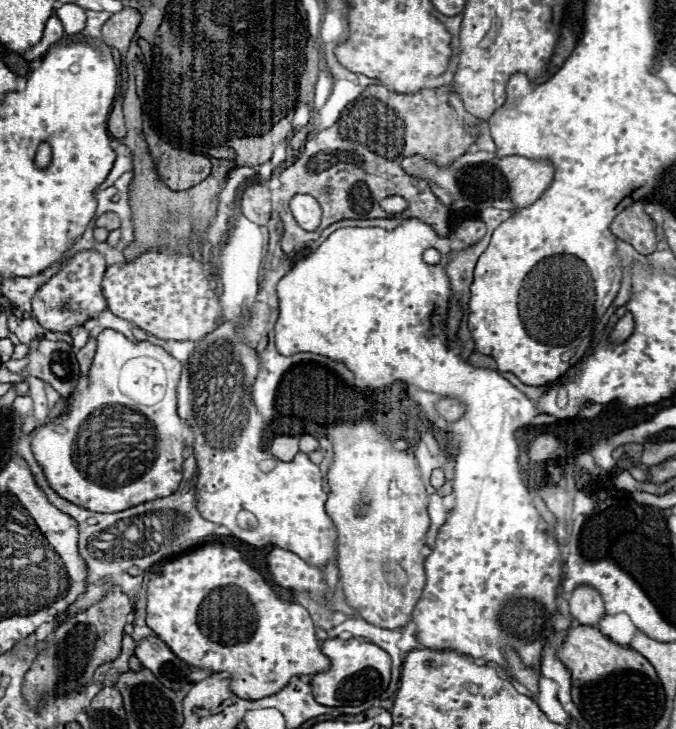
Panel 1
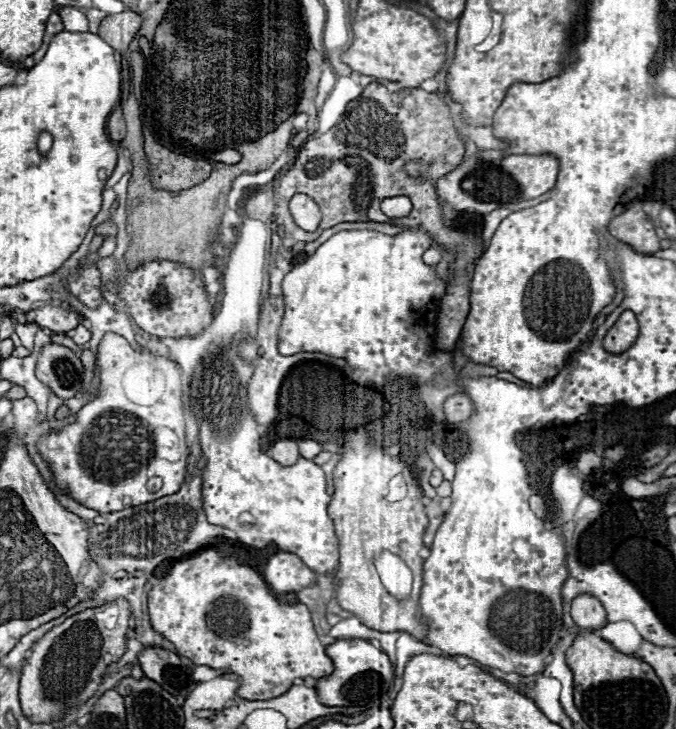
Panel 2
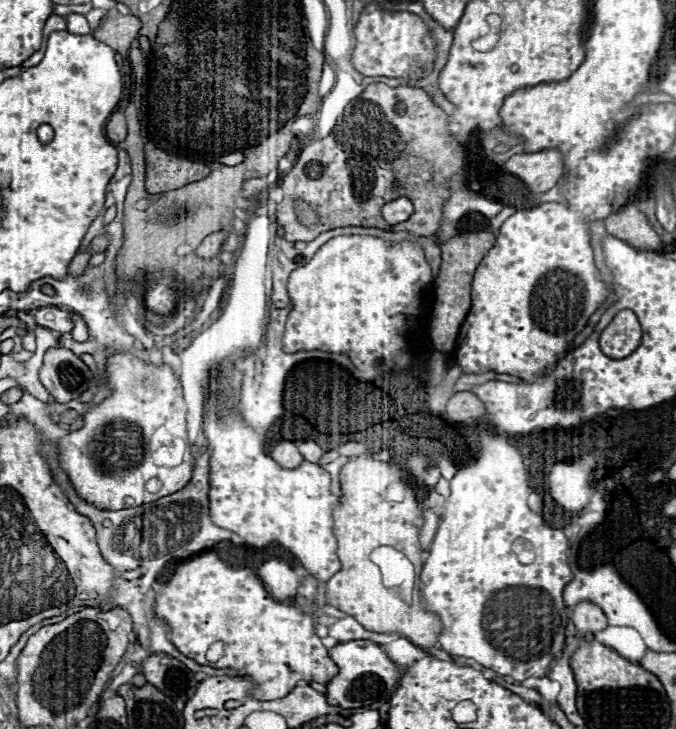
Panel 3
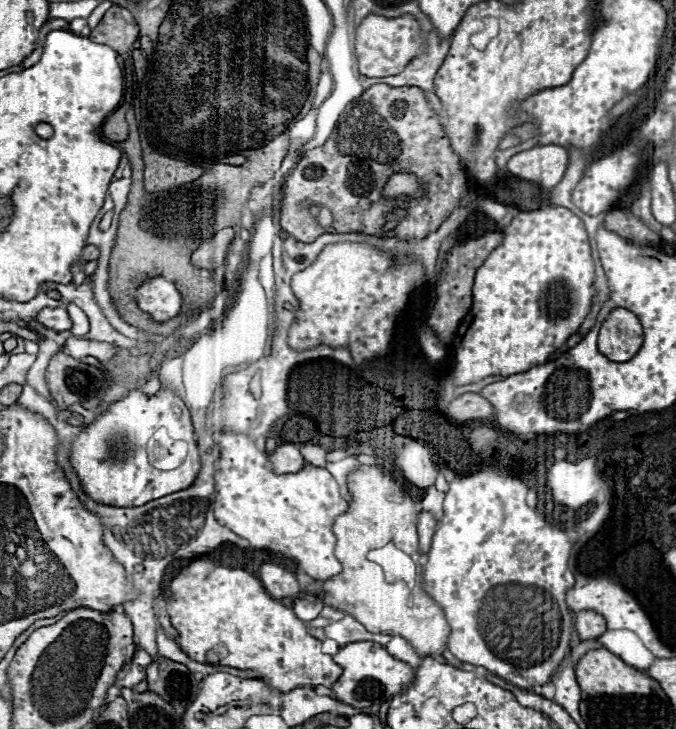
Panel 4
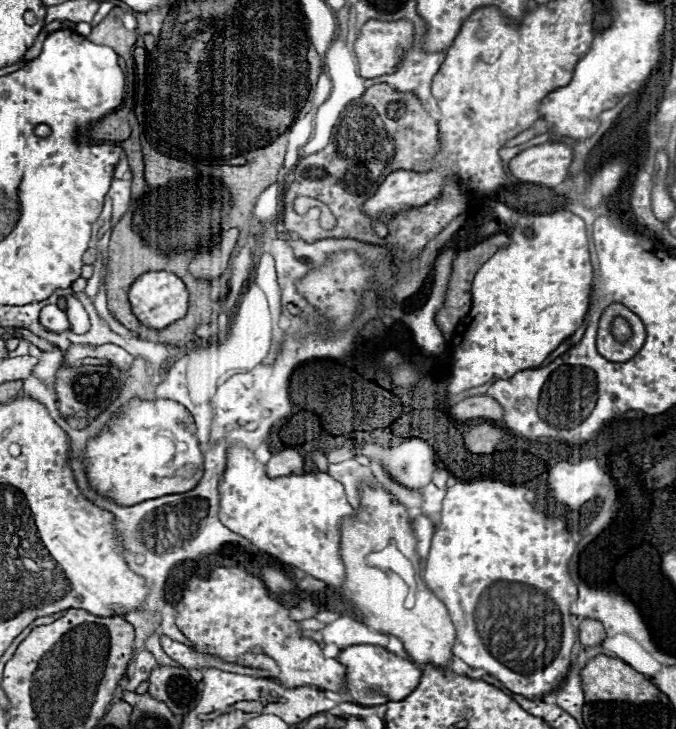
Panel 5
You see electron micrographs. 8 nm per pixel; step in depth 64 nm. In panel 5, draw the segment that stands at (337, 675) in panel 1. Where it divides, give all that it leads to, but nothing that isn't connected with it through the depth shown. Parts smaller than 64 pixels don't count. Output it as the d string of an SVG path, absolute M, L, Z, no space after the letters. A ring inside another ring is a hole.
M366 644L348 646L338 654L336 660L346 666L346 692L360 706L380 706L386 702L400 702L418 686L422 678L422 672L408 658L400 658L382 646L366 646Z

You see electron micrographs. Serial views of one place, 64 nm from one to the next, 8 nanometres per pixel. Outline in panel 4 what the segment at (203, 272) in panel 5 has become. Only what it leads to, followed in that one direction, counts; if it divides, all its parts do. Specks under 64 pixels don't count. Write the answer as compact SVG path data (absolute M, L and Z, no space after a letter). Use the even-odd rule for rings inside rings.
M224 228L220 232L216 232L212 238L204 240L200 244L200 248L192 254L192 264L196 268L204 268L204 270L216 270L216 268L224 266L232 240L234 240L234 228Z

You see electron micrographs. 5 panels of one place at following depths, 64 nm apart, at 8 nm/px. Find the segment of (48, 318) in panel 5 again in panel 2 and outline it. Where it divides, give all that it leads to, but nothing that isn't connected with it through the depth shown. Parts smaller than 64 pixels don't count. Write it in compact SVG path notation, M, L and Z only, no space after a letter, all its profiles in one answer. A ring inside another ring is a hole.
M42 306L36 310L34 322L42 328L48 328L56 334L68 332L80 324L80 314L70 310L70 308L60 308L60 306Z

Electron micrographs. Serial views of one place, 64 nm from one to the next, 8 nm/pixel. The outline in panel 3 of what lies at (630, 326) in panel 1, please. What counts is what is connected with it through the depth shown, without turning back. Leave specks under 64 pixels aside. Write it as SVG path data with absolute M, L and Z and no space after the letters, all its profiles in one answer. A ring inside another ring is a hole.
M620 310L600 334L600 350L610 358L620 360L630 356L630 350L636 346L636 342L640 346L640 340L642 330L636 314L632 310Z

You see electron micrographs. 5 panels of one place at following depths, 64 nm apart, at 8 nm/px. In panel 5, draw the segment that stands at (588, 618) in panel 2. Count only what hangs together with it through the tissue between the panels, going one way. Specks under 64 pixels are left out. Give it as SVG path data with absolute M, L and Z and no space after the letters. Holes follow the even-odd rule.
M582 620L580 624L580 642L586 646L586 648L592 648L592 646L600 646L606 638L606 632L604 628L600 626L600 622L592 622L592 620Z

